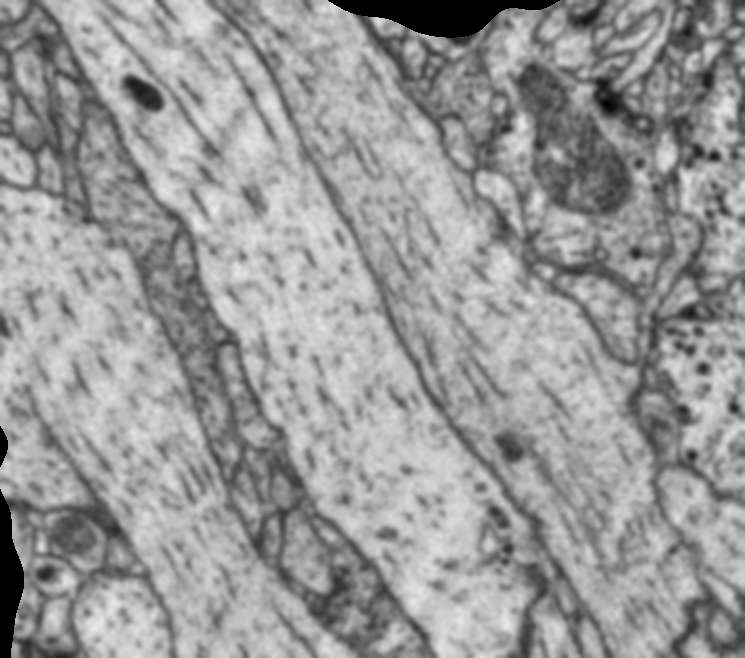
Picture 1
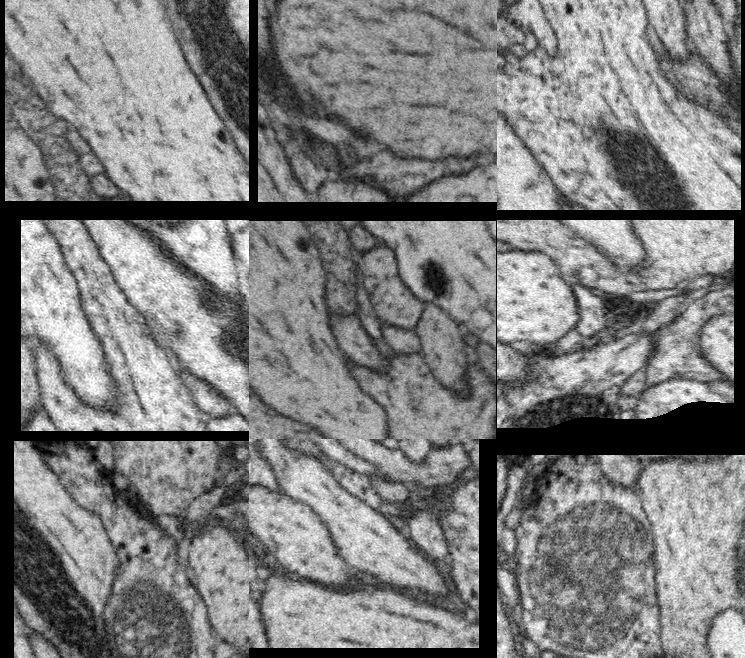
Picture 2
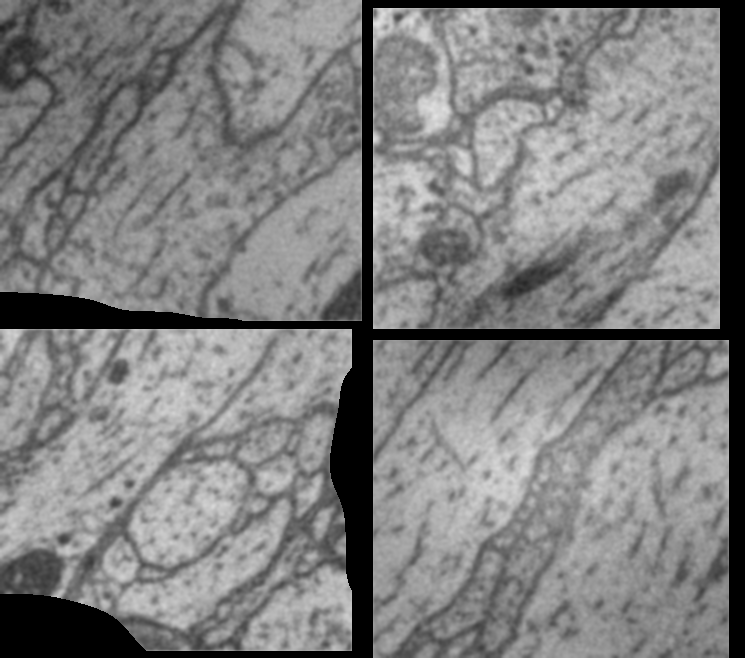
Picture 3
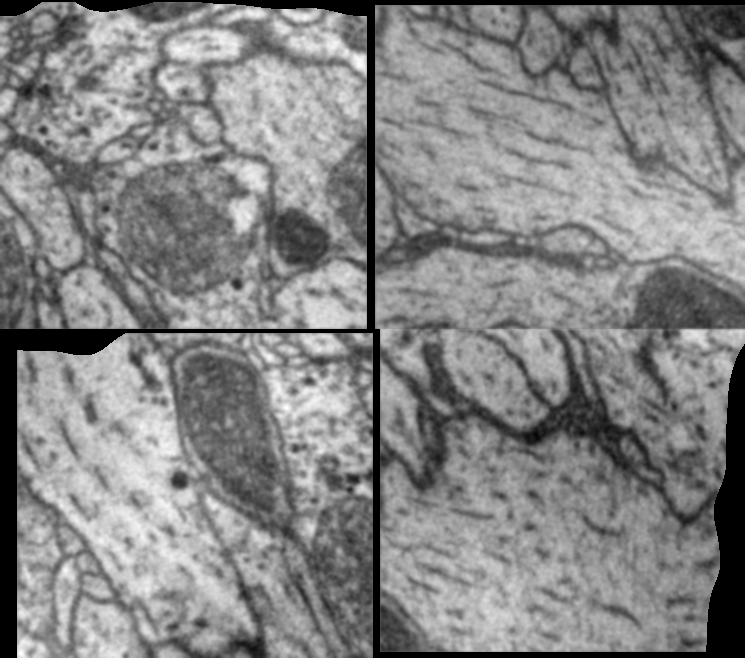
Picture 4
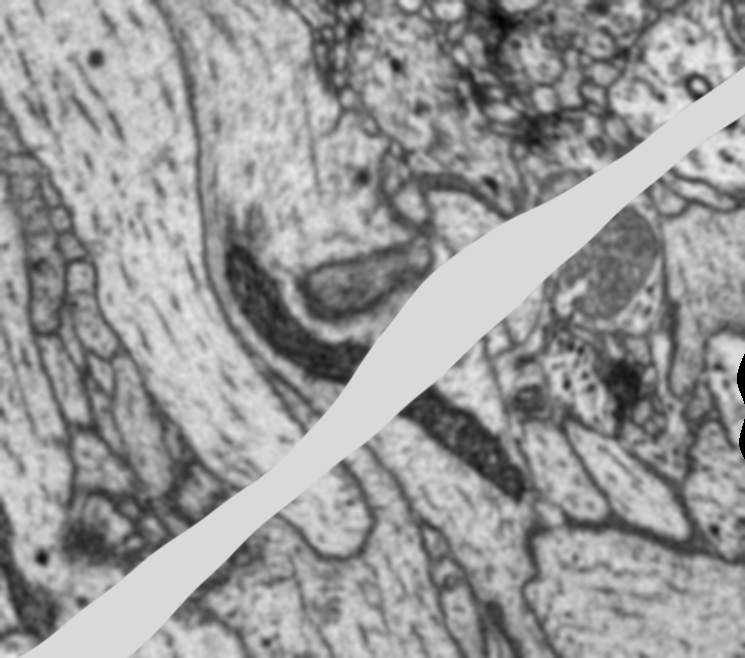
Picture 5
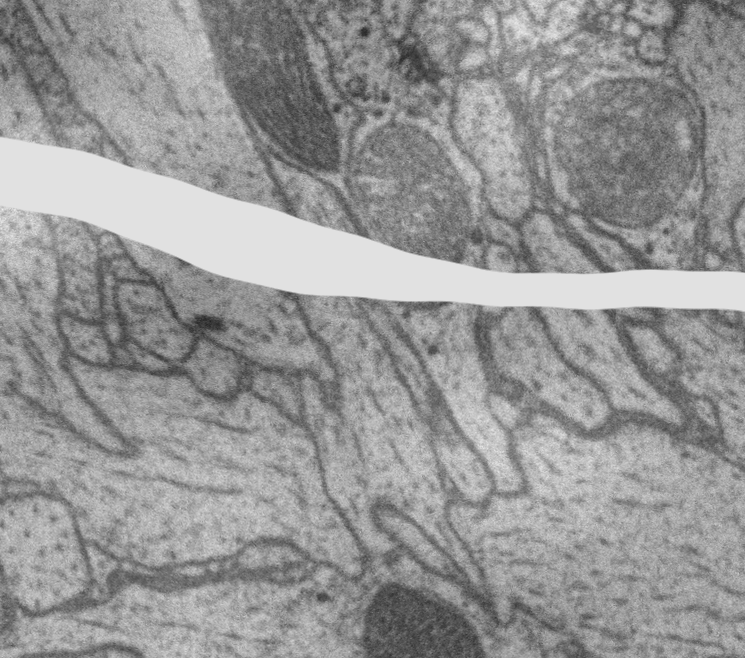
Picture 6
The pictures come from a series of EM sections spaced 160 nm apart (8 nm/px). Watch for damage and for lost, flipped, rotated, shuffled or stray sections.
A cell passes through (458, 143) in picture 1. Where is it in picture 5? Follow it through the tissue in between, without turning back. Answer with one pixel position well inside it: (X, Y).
(303, 1)

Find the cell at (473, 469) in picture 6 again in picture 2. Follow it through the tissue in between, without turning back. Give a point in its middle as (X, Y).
(664, 14)

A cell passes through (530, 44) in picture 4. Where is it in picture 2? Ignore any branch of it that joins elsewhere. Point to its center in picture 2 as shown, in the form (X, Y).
(442, 350)

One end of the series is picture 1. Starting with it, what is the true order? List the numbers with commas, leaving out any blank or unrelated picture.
1, 3, 5, 2, 6, 4

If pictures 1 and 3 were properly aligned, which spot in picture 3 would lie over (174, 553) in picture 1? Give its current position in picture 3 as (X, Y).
(145, 440)

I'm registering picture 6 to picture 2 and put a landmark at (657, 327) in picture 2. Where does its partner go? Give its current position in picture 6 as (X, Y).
(173, 617)

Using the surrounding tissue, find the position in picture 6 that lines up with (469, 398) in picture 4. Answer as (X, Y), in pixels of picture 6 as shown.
(498, 372)

